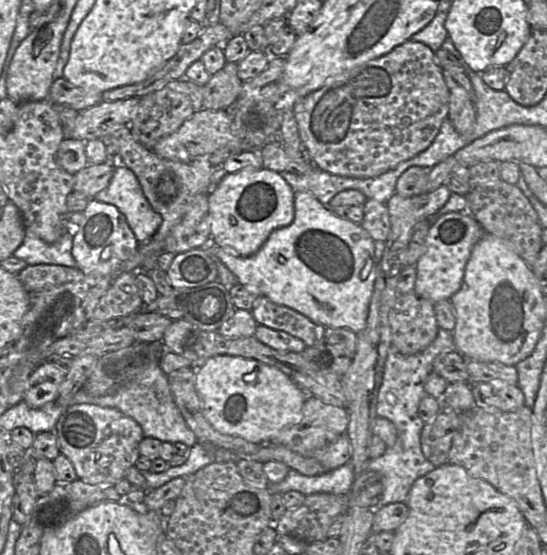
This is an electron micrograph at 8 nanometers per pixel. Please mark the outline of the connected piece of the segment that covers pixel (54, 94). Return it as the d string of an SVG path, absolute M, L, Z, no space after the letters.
M60 77L53 80L48 99L67 105L76 111L83 111L101 103L102 93L97 89L82 89Z

